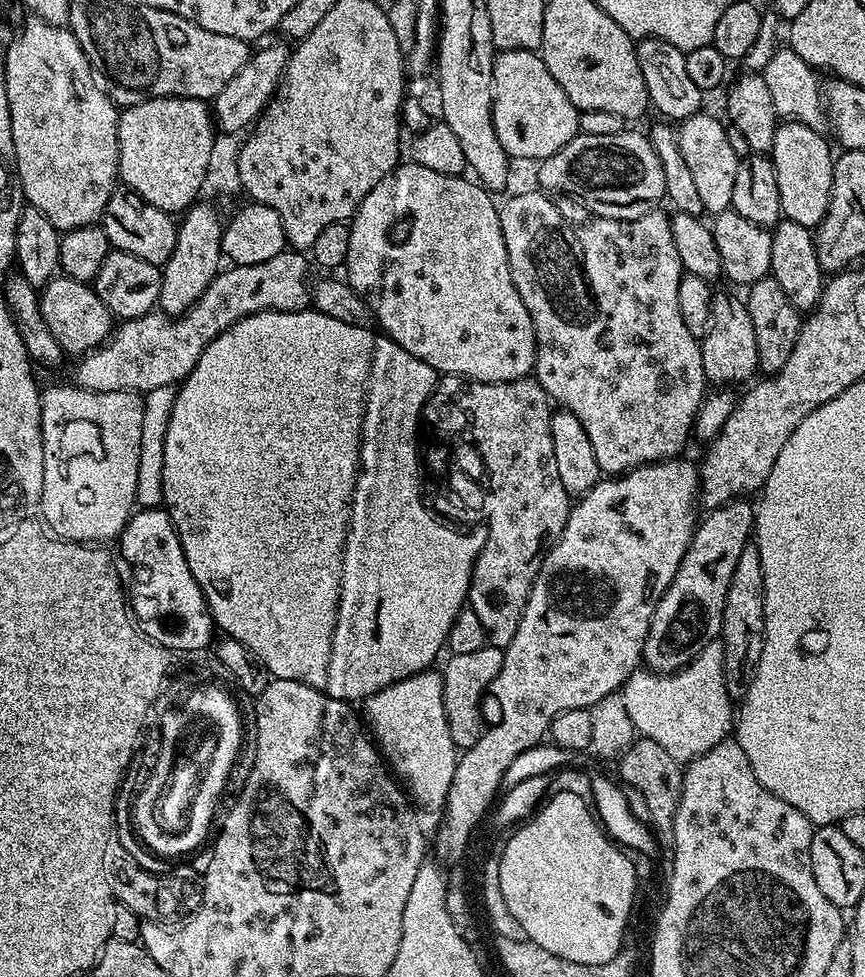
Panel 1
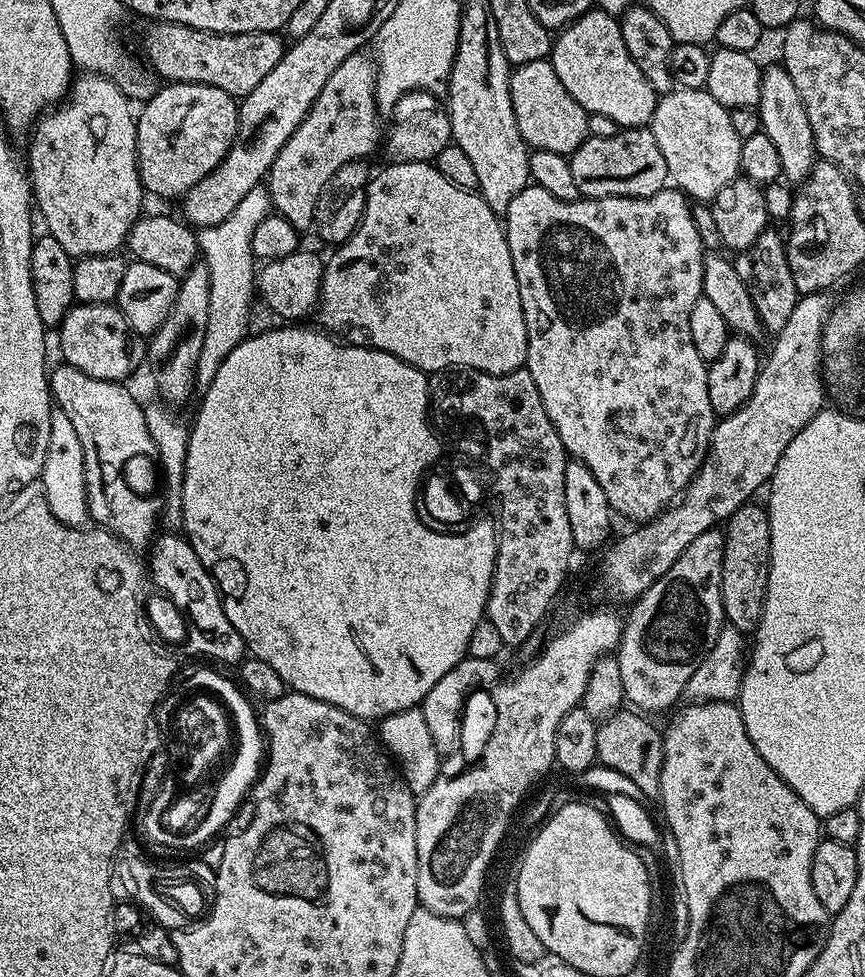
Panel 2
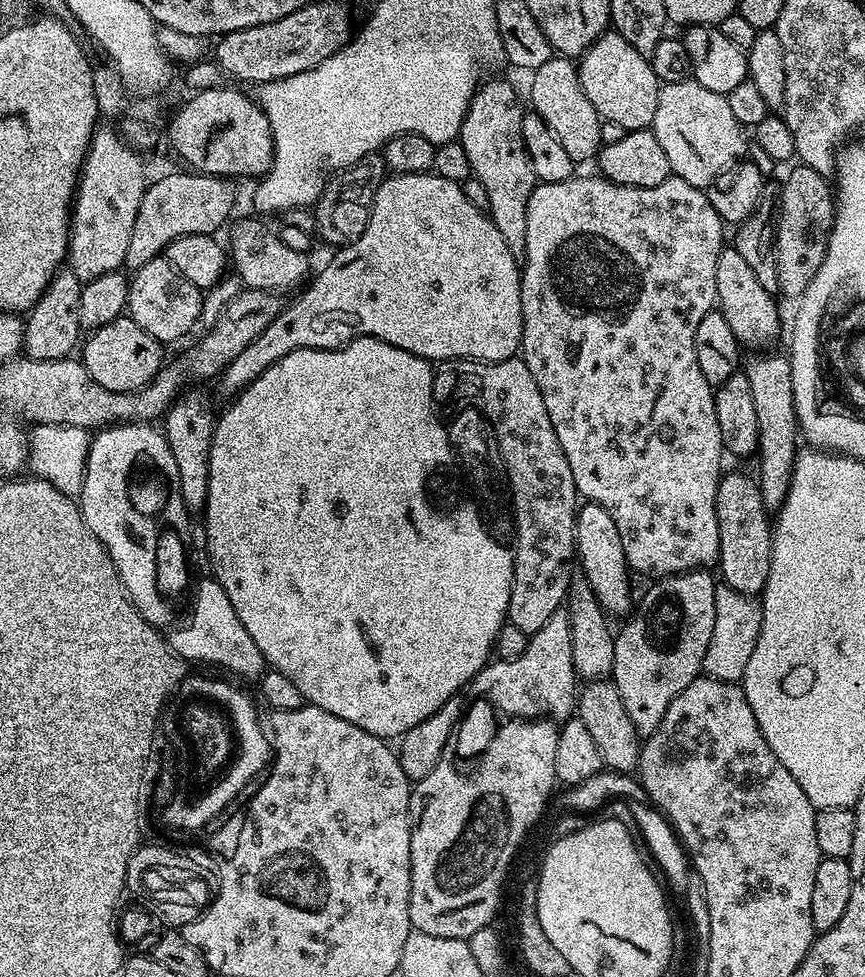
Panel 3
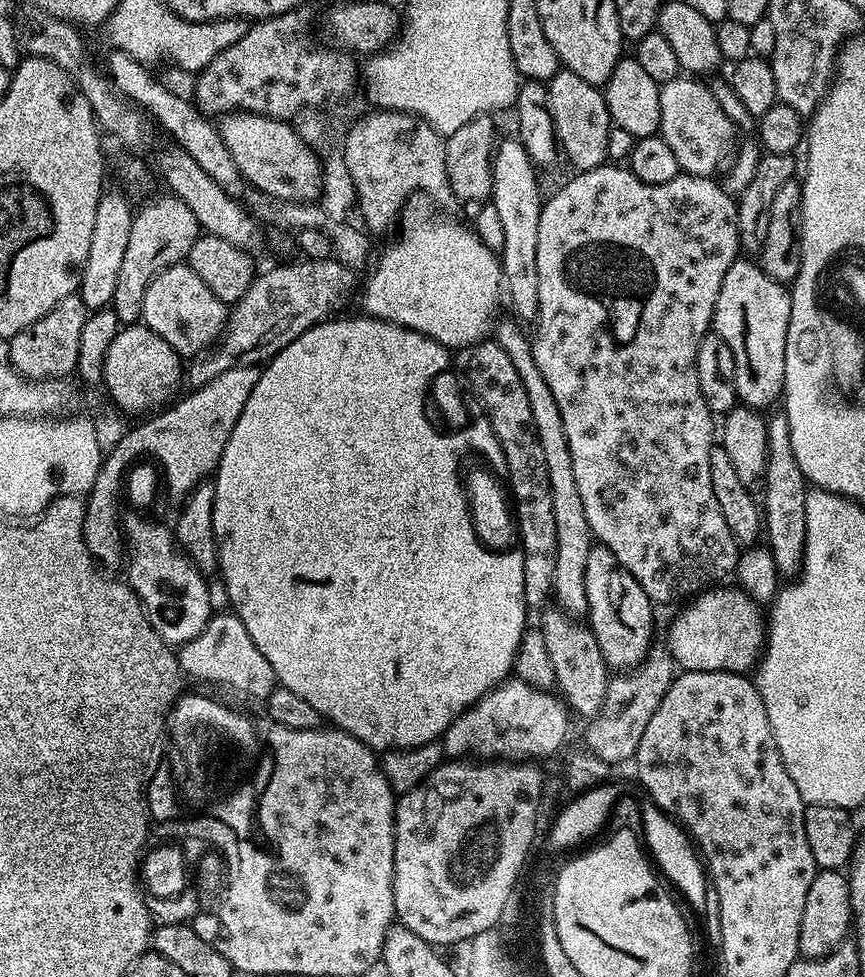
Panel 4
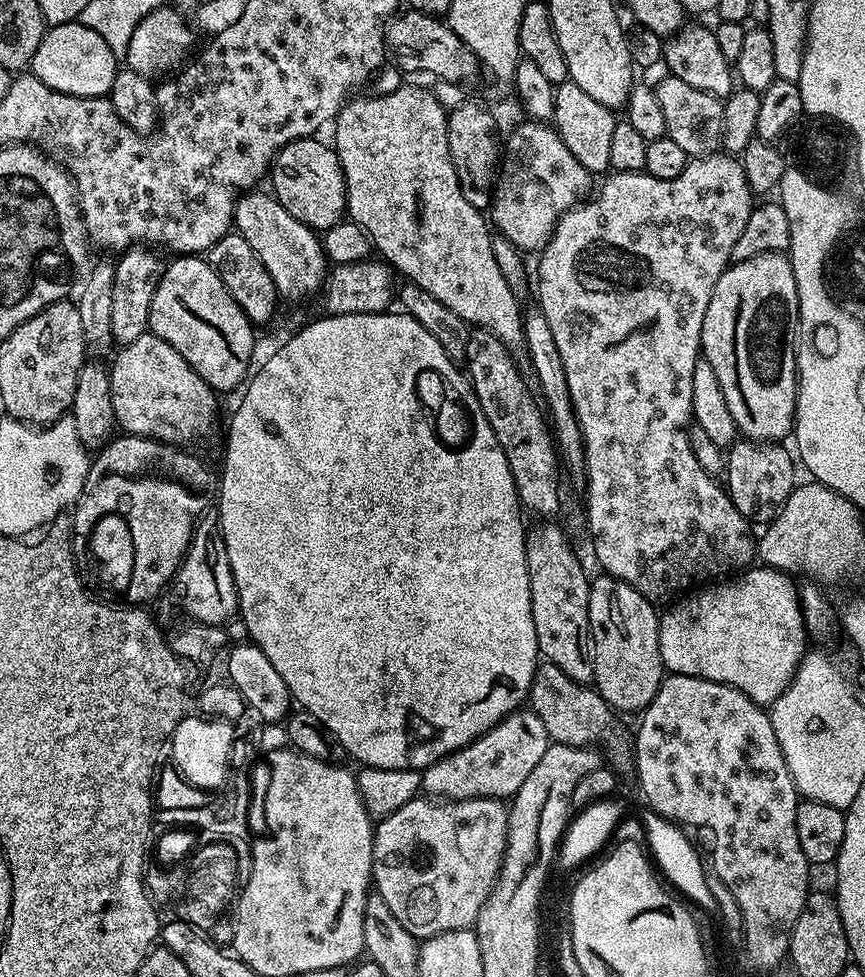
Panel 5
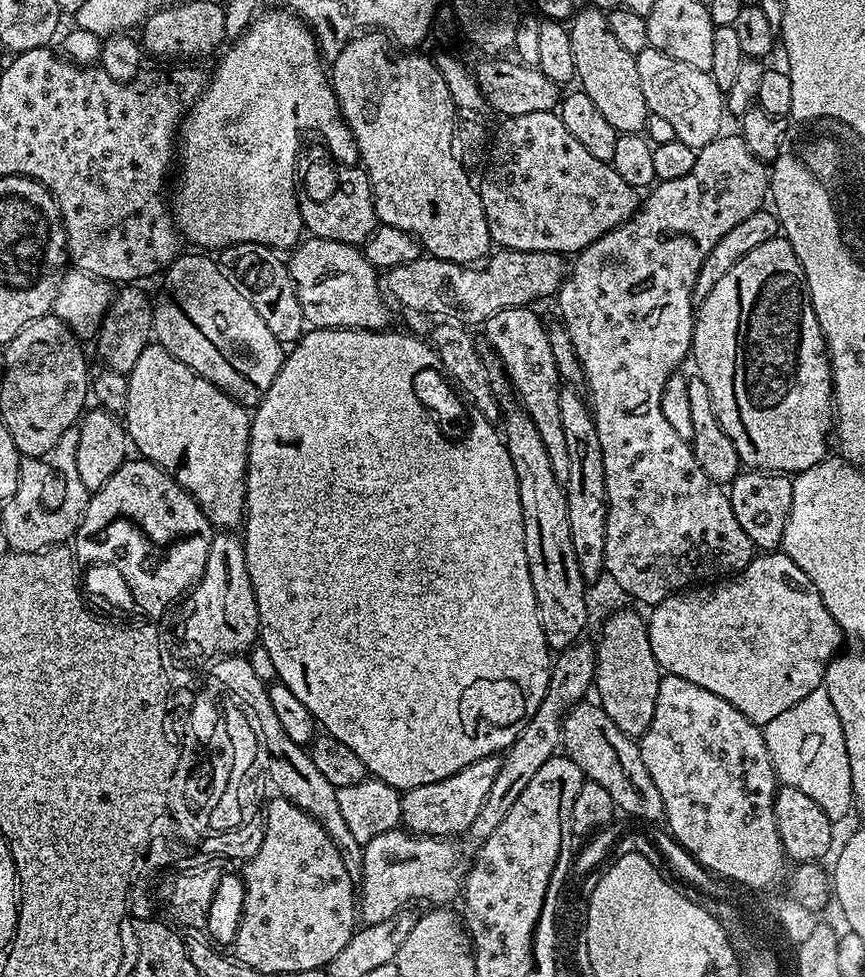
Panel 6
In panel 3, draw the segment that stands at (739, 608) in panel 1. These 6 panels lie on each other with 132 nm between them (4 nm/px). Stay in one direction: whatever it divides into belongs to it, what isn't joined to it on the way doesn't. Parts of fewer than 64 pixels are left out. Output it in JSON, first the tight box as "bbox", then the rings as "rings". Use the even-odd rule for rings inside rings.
{"bbox":[716,471,774,597],"rings":[[[725,471],[716,491],[716,517],[720,551],[718,569],[724,575],[721,576],[723,583],[747,596],[759,597],[770,574],[774,535],[770,513],[762,502],[759,483],[744,472]]]}

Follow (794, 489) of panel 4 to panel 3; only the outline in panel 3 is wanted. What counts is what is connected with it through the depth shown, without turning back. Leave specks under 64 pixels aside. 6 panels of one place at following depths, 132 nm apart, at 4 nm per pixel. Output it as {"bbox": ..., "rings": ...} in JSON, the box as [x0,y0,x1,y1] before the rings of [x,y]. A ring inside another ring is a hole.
{"bbox":[742,354,798,513],"rings":[[[756,354],[752,361],[743,365],[742,371],[744,377],[750,382],[750,391],[754,397],[754,411],[758,417],[758,434],[760,435],[760,447],[758,449],[758,457],[760,456],[760,476],[758,475],[758,483],[760,493],[762,494],[762,502],[769,513],[779,513],[780,505],[786,502],[786,494],[790,490],[790,482],[792,481],[792,471],[796,465],[796,457],[798,455],[798,447],[796,448],[796,436],[798,440],[798,421],[796,419],[796,403],[794,402],[794,382],[792,381],[792,362],[787,355],[784,356],[760,356],[764,354]]]}

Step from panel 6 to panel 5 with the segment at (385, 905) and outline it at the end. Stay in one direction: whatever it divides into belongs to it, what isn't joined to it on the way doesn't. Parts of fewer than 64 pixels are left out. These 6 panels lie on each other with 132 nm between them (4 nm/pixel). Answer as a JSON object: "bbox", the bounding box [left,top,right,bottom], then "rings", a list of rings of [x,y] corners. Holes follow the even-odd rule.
{"bbox":[372,796,509,938],"rings":[[[491,796],[473,800],[417,798],[402,810],[383,817],[375,825],[372,851],[372,883],[398,922],[417,938],[446,934],[450,930],[472,928],[482,906],[492,893],[508,845],[509,805]]]}

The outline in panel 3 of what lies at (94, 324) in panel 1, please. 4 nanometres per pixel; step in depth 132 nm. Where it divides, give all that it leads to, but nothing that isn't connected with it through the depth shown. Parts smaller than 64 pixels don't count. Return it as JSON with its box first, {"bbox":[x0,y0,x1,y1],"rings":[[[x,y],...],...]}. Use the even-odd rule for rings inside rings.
{"bbox":[82,314,165,392],"rings":[[[126,314],[106,326],[95,329],[89,336],[92,337],[89,340],[87,337],[82,344],[82,359],[90,378],[106,386],[106,390],[133,392],[144,388],[160,373],[165,363],[165,349],[160,341],[146,334],[146,330],[142,330],[142,326],[138,326],[138,322],[134,322]]]}

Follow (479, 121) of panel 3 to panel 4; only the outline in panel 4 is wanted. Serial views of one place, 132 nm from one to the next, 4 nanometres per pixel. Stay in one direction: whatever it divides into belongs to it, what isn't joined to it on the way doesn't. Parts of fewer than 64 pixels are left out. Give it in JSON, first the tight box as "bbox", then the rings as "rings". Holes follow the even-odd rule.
{"bbox":[490,138,542,321],"rings":[[[516,138],[501,139],[492,155],[492,194],[490,202],[498,210],[502,222],[502,251],[500,275],[506,300],[521,316],[521,321],[535,321],[538,314],[538,218],[542,207],[542,195],[536,185],[537,169]]]}

